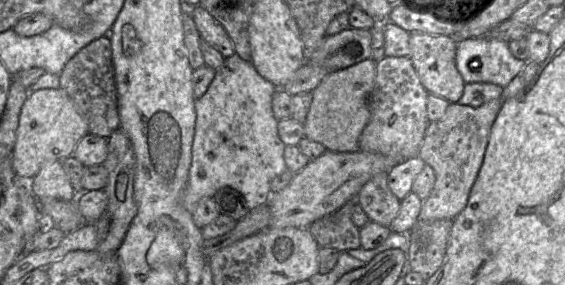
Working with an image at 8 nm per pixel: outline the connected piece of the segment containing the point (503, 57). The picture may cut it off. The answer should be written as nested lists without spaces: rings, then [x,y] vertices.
[[[482,36],[457,43],[456,66],[465,83],[493,83],[505,88],[525,67],[526,61],[513,56],[509,42]]]

